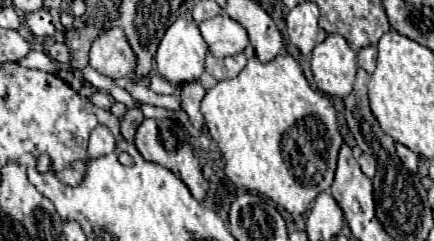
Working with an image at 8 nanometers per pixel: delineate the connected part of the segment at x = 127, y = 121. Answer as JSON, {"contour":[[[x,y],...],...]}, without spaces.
{"contour":[[[135,101],[135,107],[127,107],[125,117],[121,119],[121,135],[125,137],[127,143],[133,143],[135,131],[137,131],[137,127],[141,125],[141,121],[145,119],[143,113],[141,113],[141,109],[139,109],[137,105],[139,105],[139,101]]]}

